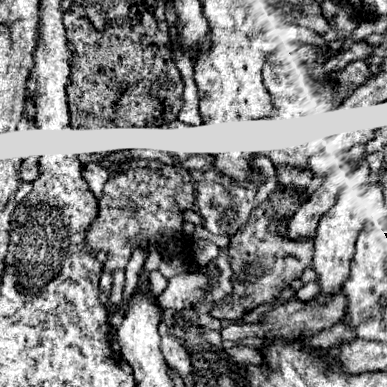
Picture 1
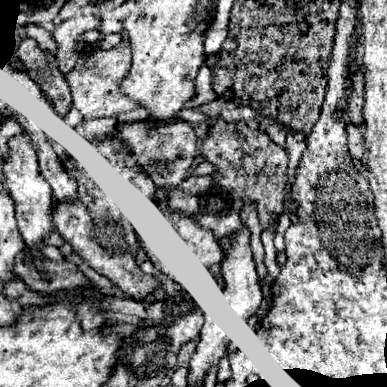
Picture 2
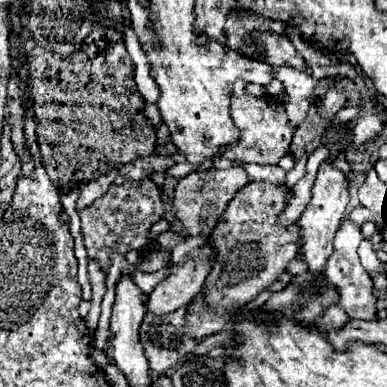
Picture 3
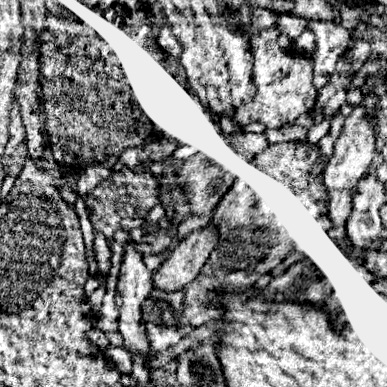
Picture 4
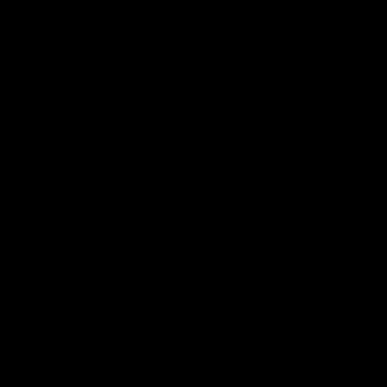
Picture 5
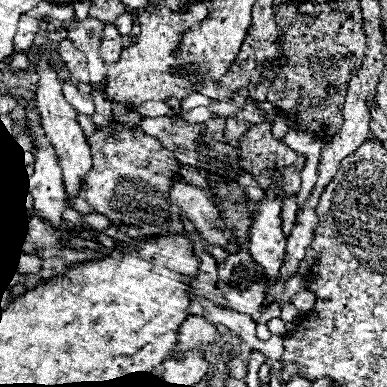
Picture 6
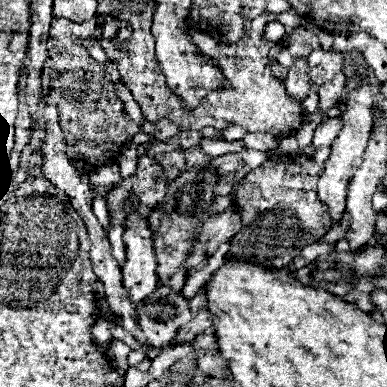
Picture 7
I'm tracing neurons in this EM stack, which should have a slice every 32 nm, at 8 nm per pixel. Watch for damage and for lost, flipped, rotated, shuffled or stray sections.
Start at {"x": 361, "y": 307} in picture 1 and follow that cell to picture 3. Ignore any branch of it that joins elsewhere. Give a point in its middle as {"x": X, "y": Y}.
{"x": 344, "y": 269}

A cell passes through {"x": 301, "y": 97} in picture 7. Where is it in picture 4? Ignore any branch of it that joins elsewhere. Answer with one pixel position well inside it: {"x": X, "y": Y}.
{"x": 306, "y": 43}

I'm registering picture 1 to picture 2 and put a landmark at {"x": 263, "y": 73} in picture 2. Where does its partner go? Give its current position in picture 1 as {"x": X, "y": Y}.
{"x": 132, "y": 91}

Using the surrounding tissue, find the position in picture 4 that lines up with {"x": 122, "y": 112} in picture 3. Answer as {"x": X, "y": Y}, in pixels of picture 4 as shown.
{"x": 124, "y": 94}

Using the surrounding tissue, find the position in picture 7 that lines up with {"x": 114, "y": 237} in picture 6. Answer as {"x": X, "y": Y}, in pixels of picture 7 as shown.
{"x": 294, "y": 269}

